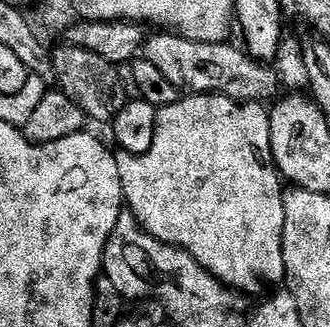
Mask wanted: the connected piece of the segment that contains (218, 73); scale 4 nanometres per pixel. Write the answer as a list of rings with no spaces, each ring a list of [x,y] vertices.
[[[174,31],[152,33],[155,34],[152,37],[150,34],[144,40],[141,57],[153,63],[179,91],[186,91],[191,95],[220,93],[222,97],[244,103],[267,103],[280,96],[279,77],[271,70],[272,66],[256,61],[242,48],[234,49],[231,43],[201,43],[180,37]]]

